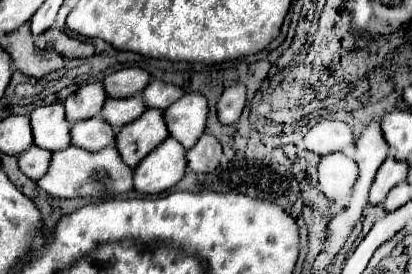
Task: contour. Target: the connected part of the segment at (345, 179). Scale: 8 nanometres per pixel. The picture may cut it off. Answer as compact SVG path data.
M332 152L318 162L318 186L330 200L348 200L358 178L358 166L342 152Z

